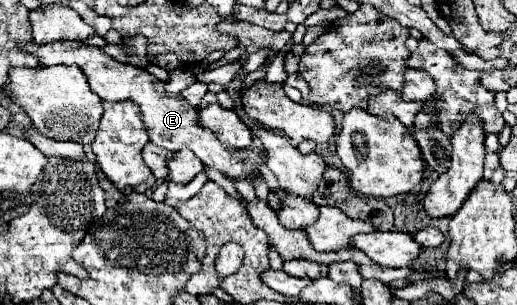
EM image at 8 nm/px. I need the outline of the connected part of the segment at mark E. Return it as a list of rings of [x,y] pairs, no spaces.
[[[56,40],[50,44],[38,46],[36,42],[30,44],[20,44],[20,48],[32,56],[38,58],[40,68],[48,68],[52,64],[66,64],[72,66],[76,64],[84,76],[88,78],[90,90],[98,94],[102,100],[134,100],[142,112],[144,118],[144,128],[150,136],[150,142],[156,146],[162,146],[170,152],[178,152],[180,148],[190,148],[202,162],[204,166],[216,168],[224,172],[228,178],[250,178],[252,172],[258,172],[258,166],[264,162],[264,150],[250,150],[250,148],[230,148],[222,144],[216,134],[204,126],[198,124],[196,120],[196,108],[192,108],[180,94],[172,96],[164,90],[164,82],[158,82],[152,74],[148,74],[144,68],[132,68],[128,64],[116,64],[110,56],[106,56],[100,48],[88,46],[78,40]]]

